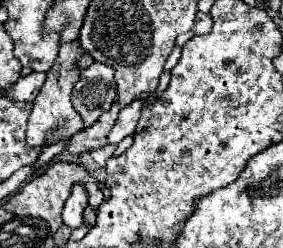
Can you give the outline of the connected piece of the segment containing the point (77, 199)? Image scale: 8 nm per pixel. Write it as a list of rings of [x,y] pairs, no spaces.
[[[76,185],[72,189],[70,199],[64,203],[64,209],[62,209],[62,221],[64,221],[64,225],[68,225],[70,229],[78,229],[84,223],[82,221],[82,213],[84,213],[86,207],[88,207],[86,189],[82,189],[82,185]]]

